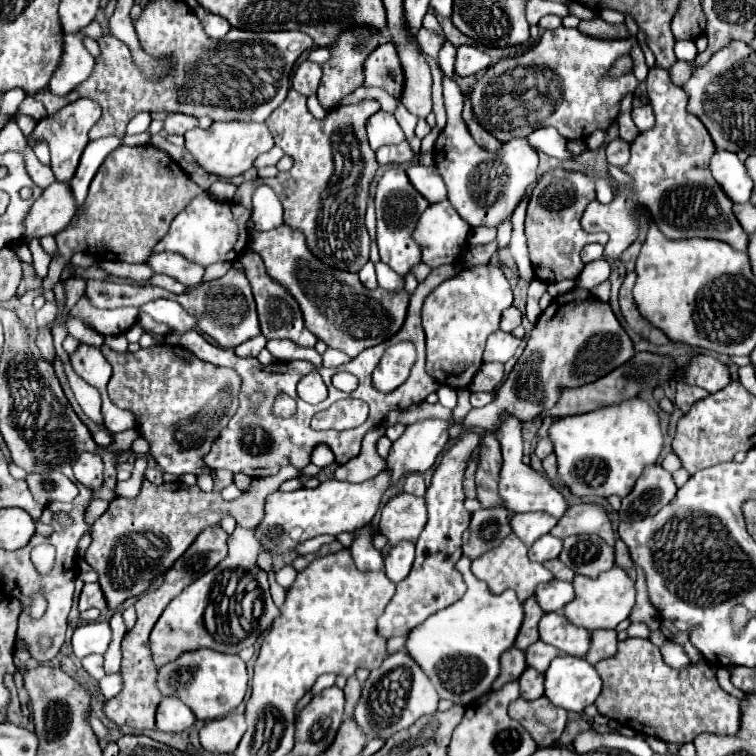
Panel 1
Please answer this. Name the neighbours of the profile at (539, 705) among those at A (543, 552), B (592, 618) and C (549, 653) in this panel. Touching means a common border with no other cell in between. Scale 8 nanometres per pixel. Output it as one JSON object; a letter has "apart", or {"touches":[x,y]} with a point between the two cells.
{"A":"apart","B":"apart","C":"apart"}

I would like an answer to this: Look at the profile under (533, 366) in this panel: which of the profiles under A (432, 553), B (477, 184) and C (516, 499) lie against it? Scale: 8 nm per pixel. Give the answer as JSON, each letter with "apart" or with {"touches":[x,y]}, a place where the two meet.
{"A":{"touches":[475,427]},"B":"apart","C":{"touches":[510,416]}}

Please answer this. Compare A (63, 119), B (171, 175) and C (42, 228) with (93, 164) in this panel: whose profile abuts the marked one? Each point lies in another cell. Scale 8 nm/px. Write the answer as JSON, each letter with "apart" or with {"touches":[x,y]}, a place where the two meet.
{"A":{"touches":[78,161]},"B":{"touches":[96,173]},"C":{"touches":[73,194]}}

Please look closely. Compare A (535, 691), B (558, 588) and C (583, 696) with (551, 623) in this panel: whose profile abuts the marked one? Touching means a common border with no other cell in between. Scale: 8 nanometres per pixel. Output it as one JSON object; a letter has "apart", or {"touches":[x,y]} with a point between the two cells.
{"A":"apart","B":{"touches":[553,611]},"C":{"touches":[573,655]}}

